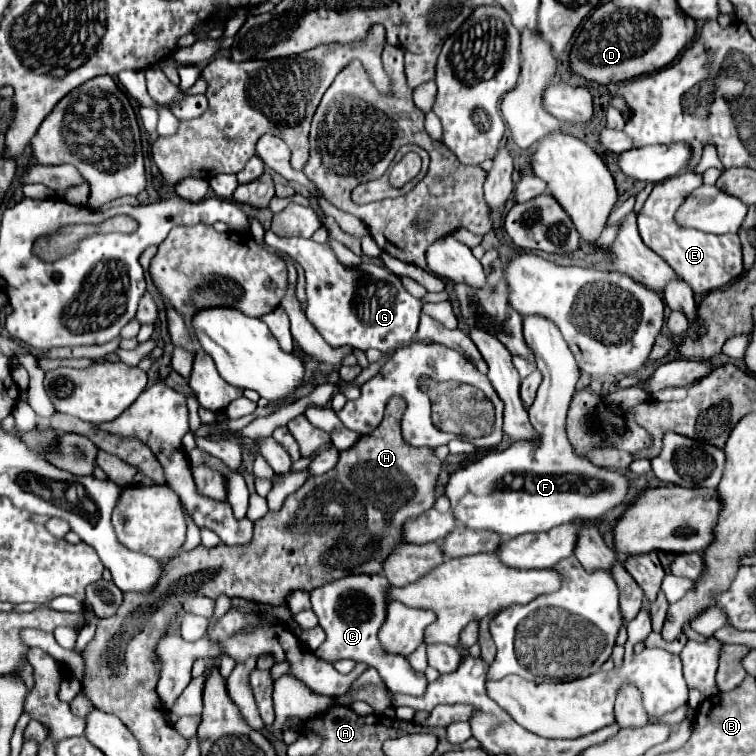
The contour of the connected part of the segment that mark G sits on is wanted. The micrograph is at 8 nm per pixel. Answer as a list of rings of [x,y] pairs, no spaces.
[[[265,229],[265,243],[291,255],[303,267],[307,277],[305,315],[331,347],[349,345],[361,351],[373,347],[387,353],[397,343],[411,341],[417,335],[421,301],[413,297],[387,267],[363,261],[359,267],[347,269],[335,259],[327,243],[319,245],[303,237],[279,237],[271,229]]]

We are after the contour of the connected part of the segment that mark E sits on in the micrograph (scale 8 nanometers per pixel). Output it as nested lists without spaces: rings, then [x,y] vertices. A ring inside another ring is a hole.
[[[685,171],[681,175],[657,183],[637,217],[637,225],[641,239],[647,243],[647,247],[651,247],[659,257],[663,257],[669,267],[691,285],[697,295],[703,295],[727,287],[731,281],[735,281],[743,271],[743,255],[739,235],[709,235],[679,227],[675,223],[675,211],[679,209],[679,203],[683,203],[683,199],[699,185],[701,175],[693,171]]]

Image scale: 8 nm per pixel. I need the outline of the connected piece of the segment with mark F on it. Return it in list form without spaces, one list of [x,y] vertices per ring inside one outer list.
[[[525,315],[523,317],[523,335],[525,335],[525,343],[529,345],[529,349],[533,351],[533,355],[537,359],[537,369],[543,375],[535,403],[529,407],[529,419],[531,419],[531,425],[535,427],[535,431],[539,433],[539,439],[531,441],[531,443],[513,443],[505,451],[491,451],[483,459],[455,471],[445,485],[445,495],[451,501],[453,517],[459,523],[463,523],[467,529],[475,529],[475,531],[477,529],[479,531],[483,531],[483,529],[495,531],[501,537],[517,537],[523,533],[541,533],[541,531],[549,531],[551,527],[571,523],[573,519],[587,519],[587,521],[595,519],[595,517],[607,513],[609,509],[621,507],[625,503],[625,491],[629,487],[627,479],[621,473],[601,469],[601,467],[593,465],[587,457],[575,455],[575,451],[567,439],[565,417],[567,417],[569,401],[575,393],[575,383],[579,379],[579,367],[577,367],[577,361],[559,331],[559,327],[553,321],[543,319],[541,315]]]

